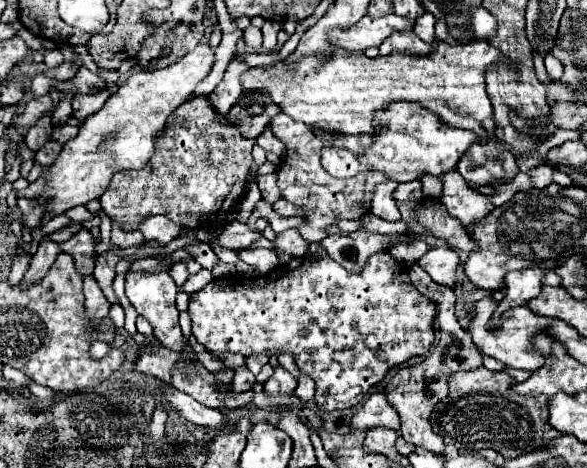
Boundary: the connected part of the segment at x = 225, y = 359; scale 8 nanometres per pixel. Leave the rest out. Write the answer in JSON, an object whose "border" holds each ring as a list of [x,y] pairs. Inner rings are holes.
{"border":[[[221,353],[217,357],[219,357],[219,361],[225,367],[231,367],[231,369],[237,369],[239,365],[245,365],[245,357],[243,355],[237,355],[237,353]]]}

